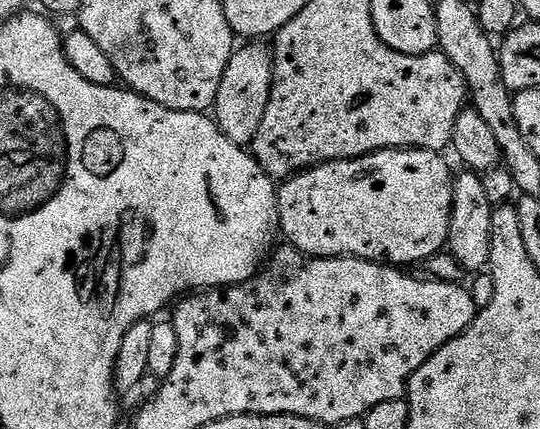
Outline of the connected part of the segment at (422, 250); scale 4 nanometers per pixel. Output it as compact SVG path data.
M399 149L397 151L374 151L359 159L337 159L335 163L319 163L309 171L299 171L290 176L278 187L278 225L281 234L286 234L285 242L303 255L315 259L367 259L373 263L387 265L417 265L422 260L435 255L447 246L450 237L450 218L452 217L452 201L454 200L455 176L450 175L450 167L442 160L443 156L436 151L420 151L417 149Z

